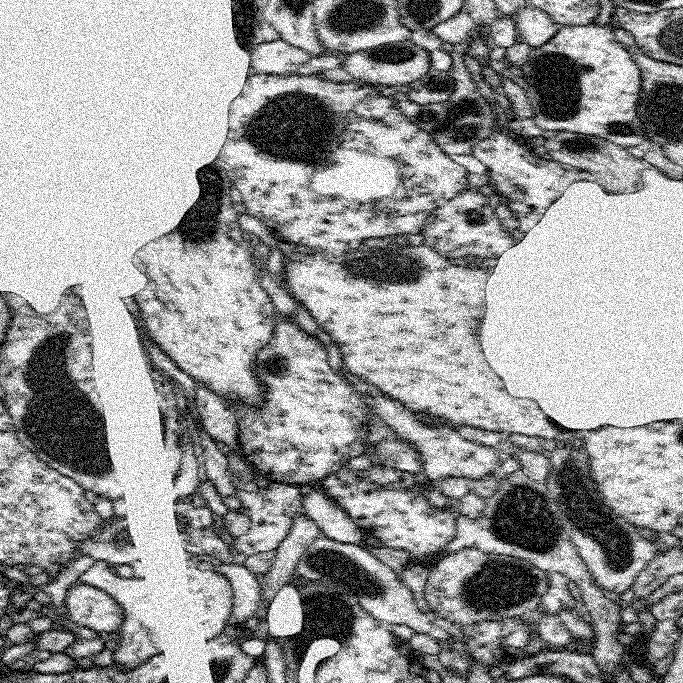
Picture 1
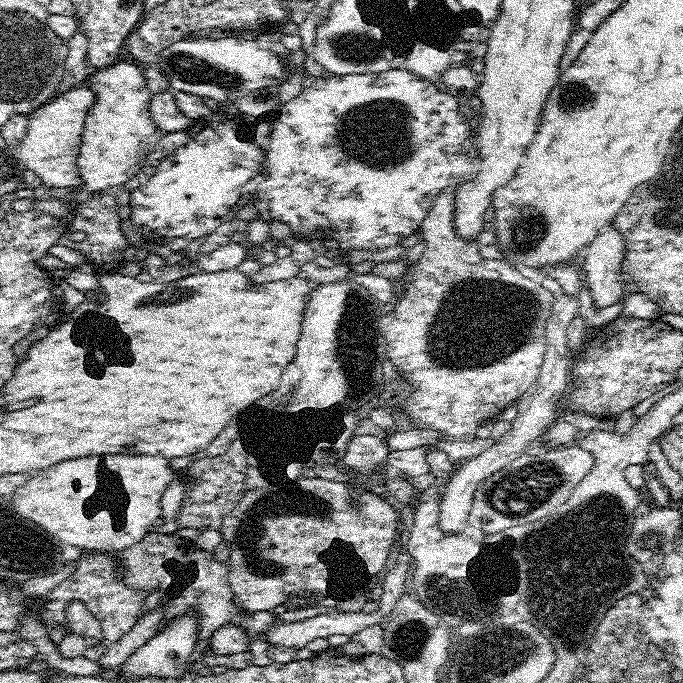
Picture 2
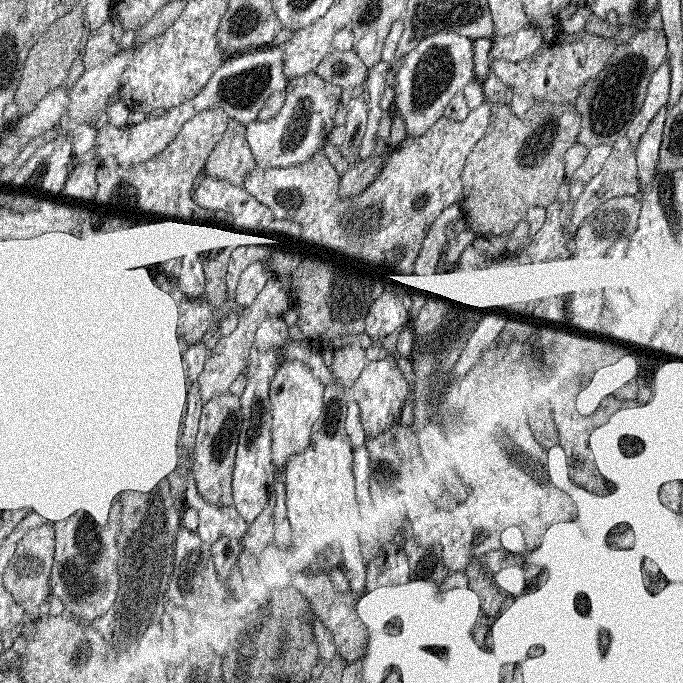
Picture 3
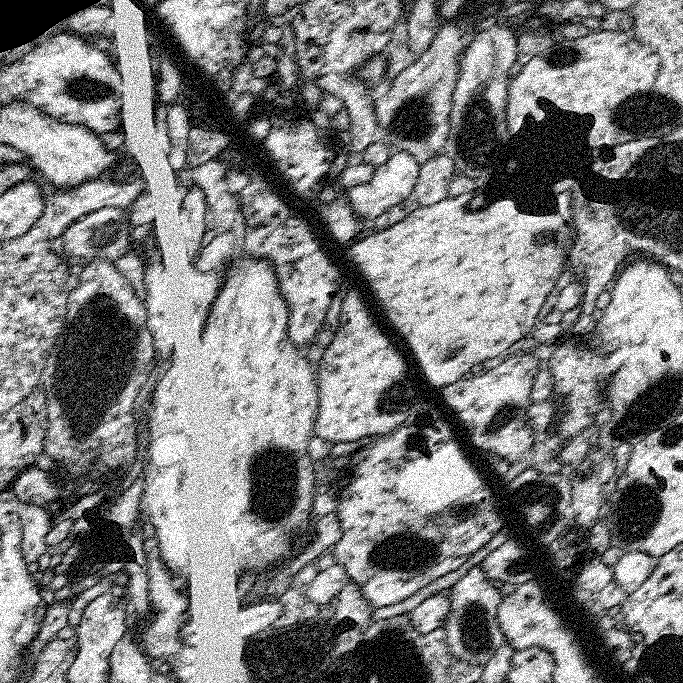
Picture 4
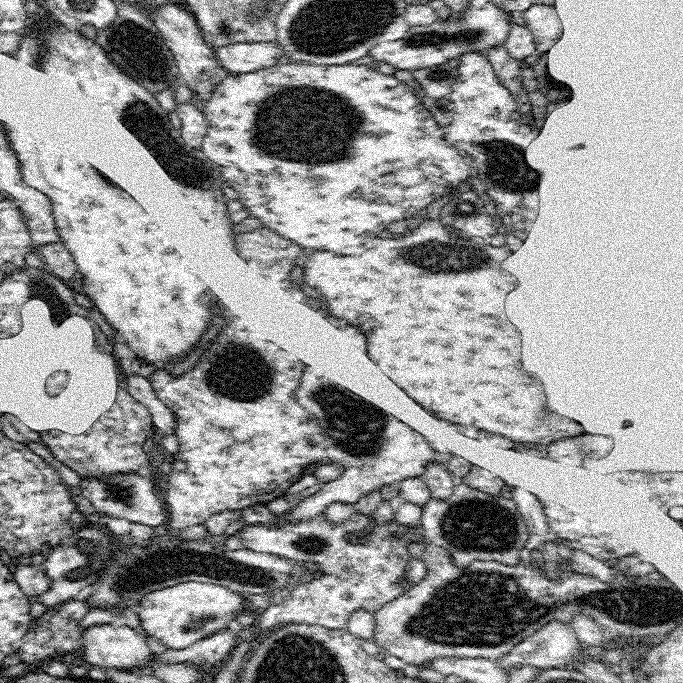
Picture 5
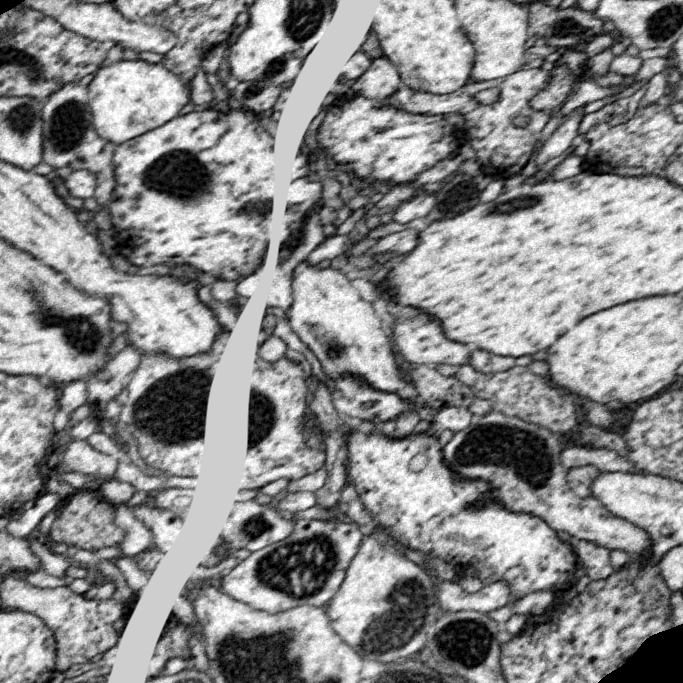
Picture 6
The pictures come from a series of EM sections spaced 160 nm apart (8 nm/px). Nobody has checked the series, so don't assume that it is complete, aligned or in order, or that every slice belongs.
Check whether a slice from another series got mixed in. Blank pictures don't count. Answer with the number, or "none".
3

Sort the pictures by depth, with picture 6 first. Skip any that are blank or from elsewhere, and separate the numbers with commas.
6, 2, 5, 1, 4

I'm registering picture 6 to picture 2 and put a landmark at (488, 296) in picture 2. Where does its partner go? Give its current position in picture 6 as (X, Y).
(176, 379)

